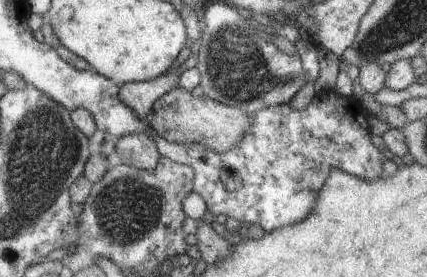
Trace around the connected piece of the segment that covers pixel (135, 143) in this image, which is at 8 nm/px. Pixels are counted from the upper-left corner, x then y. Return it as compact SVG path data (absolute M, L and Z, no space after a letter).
M148 133L118 139L116 153L118 153L122 165L128 165L128 167L134 167L140 171L156 171L160 159L162 159L152 135L148 135Z

